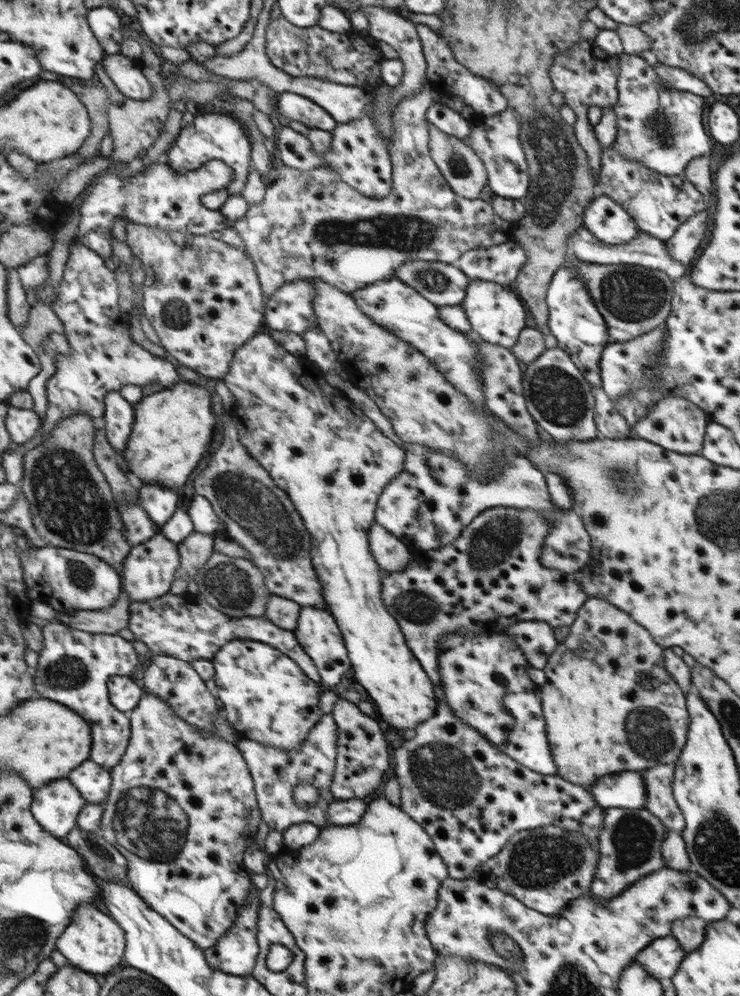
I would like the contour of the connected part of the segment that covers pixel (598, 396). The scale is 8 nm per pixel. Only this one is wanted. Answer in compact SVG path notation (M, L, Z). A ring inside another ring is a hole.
M592 387L592 394L595 398L596 415L594 422L598 429L598 438L624 439L634 435L633 431L624 416L616 410L616 404L600 387Z

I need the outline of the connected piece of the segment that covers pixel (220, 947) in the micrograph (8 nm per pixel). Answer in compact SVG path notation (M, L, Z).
M254 884L250 903L246 903L246 907L242 907L236 926L232 927L218 944L205 950L206 956L209 957L209 964L215 970L235 976L251 976L255 972L261 954L260 941L258 940L258 930L261 928L261 909L265 906L260 898L260 891L260 887Z

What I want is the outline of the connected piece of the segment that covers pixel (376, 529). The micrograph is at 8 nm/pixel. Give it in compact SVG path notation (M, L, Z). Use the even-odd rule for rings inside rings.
M376 522L370 528L369 541L372 545L373 556L383 571L404 570L413 562L413 554L401 538L394 536Z

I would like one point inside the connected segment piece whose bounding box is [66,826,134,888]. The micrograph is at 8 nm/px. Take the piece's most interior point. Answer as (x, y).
(105, 860)

